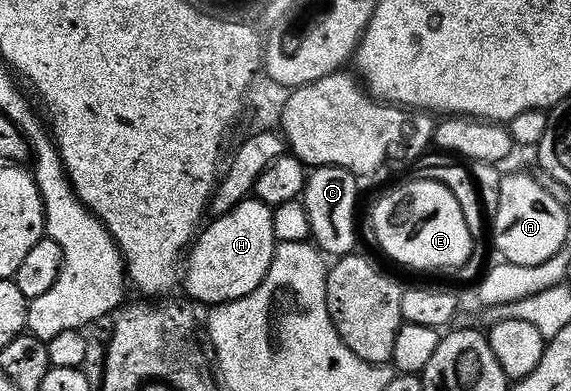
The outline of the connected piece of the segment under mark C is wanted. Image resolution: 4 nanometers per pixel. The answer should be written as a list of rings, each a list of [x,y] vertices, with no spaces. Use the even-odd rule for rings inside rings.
[[[341,166],[312,168],[306,176],[302,203],[311,224],[310,238],[322,254],[340,257],[350,254],[355,245],[355,207],[357,205],[358,178]]]

